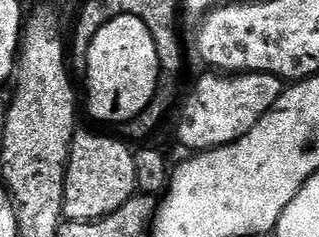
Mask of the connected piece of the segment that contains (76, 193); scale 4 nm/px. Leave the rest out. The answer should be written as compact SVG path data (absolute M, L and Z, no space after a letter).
M79 131L75 135L66 163L62 214L67 221L99 220L112 214L112 210L120 210L128 198L135 196L138 183L134 152L126 149L127 145L121 139L118 140L110 136L97 136L94 132Z

